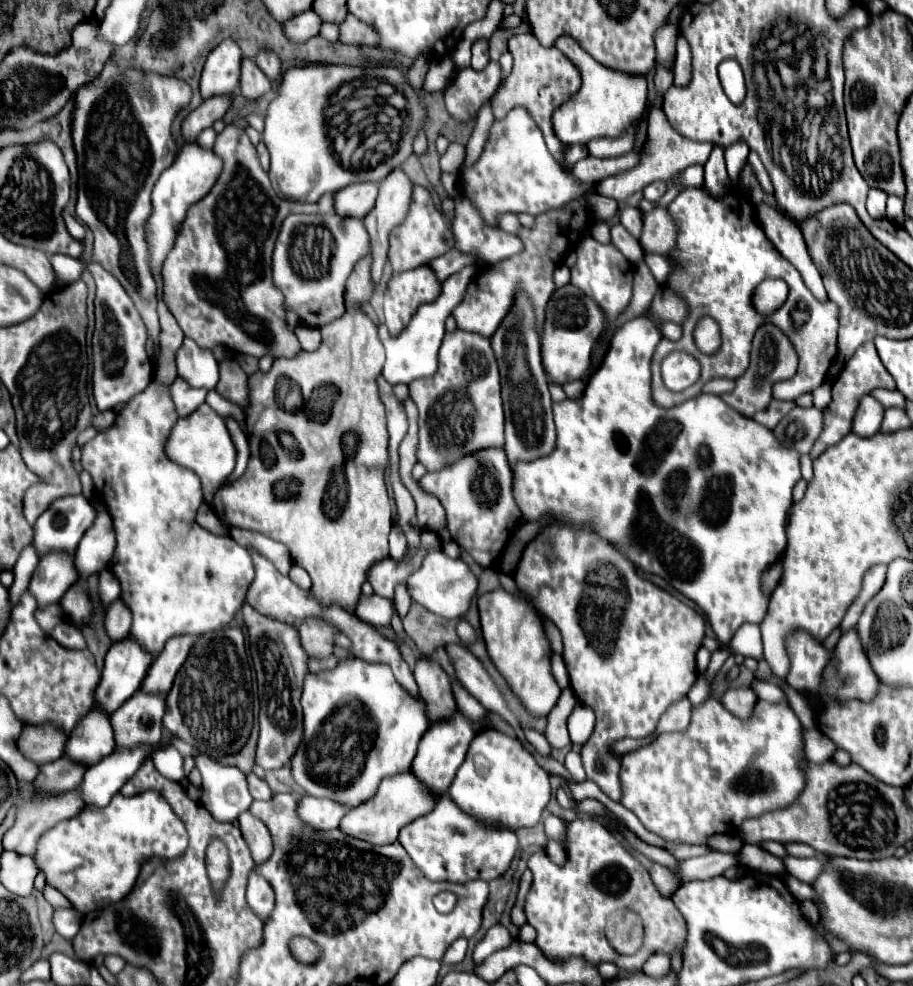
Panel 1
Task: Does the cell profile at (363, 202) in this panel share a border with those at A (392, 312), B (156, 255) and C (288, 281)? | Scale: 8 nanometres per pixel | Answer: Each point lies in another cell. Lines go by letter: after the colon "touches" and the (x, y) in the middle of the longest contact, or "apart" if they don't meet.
A: apart
B: apart
C: touches (347, 216)

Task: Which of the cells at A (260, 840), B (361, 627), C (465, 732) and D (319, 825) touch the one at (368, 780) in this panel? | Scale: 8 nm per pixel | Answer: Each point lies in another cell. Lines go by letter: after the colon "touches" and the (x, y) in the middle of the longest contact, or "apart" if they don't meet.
A: apart
B: touches (391, 671)
C: touches (417, 747)
D: touches (338, 804)

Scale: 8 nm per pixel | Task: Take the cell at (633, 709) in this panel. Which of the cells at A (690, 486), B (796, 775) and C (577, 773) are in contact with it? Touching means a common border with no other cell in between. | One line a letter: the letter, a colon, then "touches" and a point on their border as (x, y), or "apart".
A: touches (599, 537)
B: touches (621, 780)
C: touches (582, 765)

